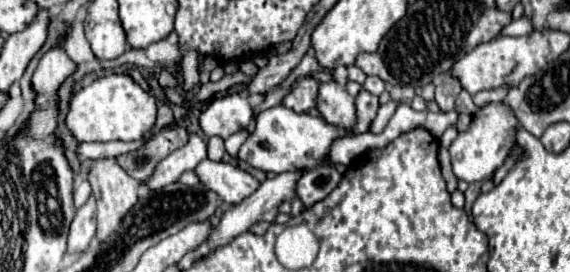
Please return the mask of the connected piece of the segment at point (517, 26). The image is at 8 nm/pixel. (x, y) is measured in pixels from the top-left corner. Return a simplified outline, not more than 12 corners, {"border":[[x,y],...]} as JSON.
{"border":[[526,16],[510,22],[502,36],[530,34],[534,26]]}

